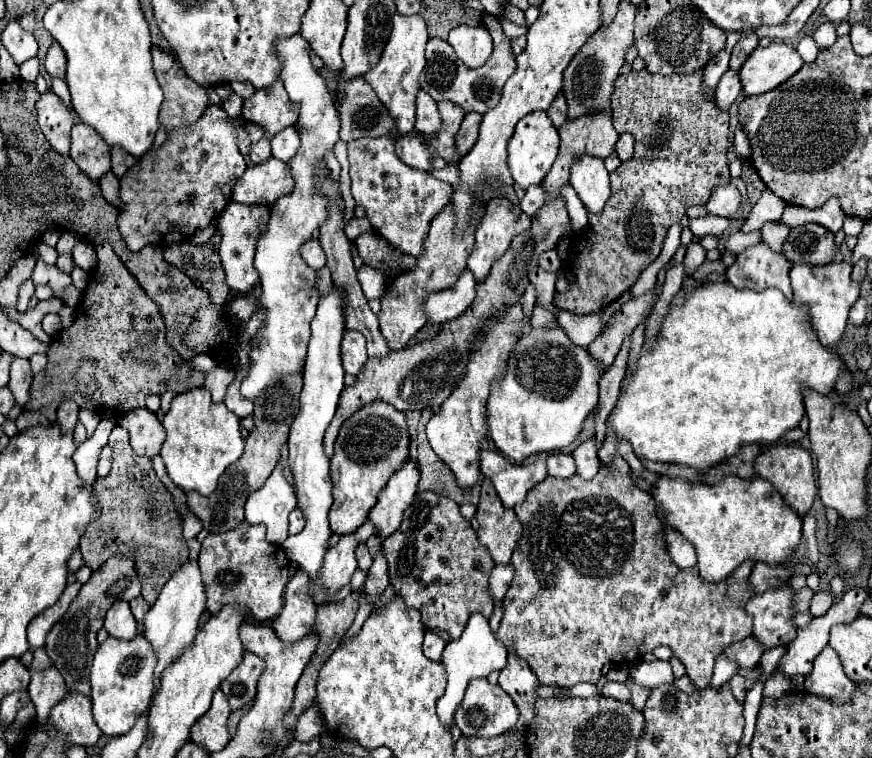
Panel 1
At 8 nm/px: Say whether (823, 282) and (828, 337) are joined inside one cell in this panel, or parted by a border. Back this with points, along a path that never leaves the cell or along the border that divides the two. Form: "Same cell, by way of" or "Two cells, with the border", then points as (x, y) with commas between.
Same cell, by way of (825, 310)

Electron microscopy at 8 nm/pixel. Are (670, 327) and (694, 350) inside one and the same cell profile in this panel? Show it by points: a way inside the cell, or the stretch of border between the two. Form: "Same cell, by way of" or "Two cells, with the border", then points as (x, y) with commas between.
Same cell, by way of (687, 342), (691, 352)

